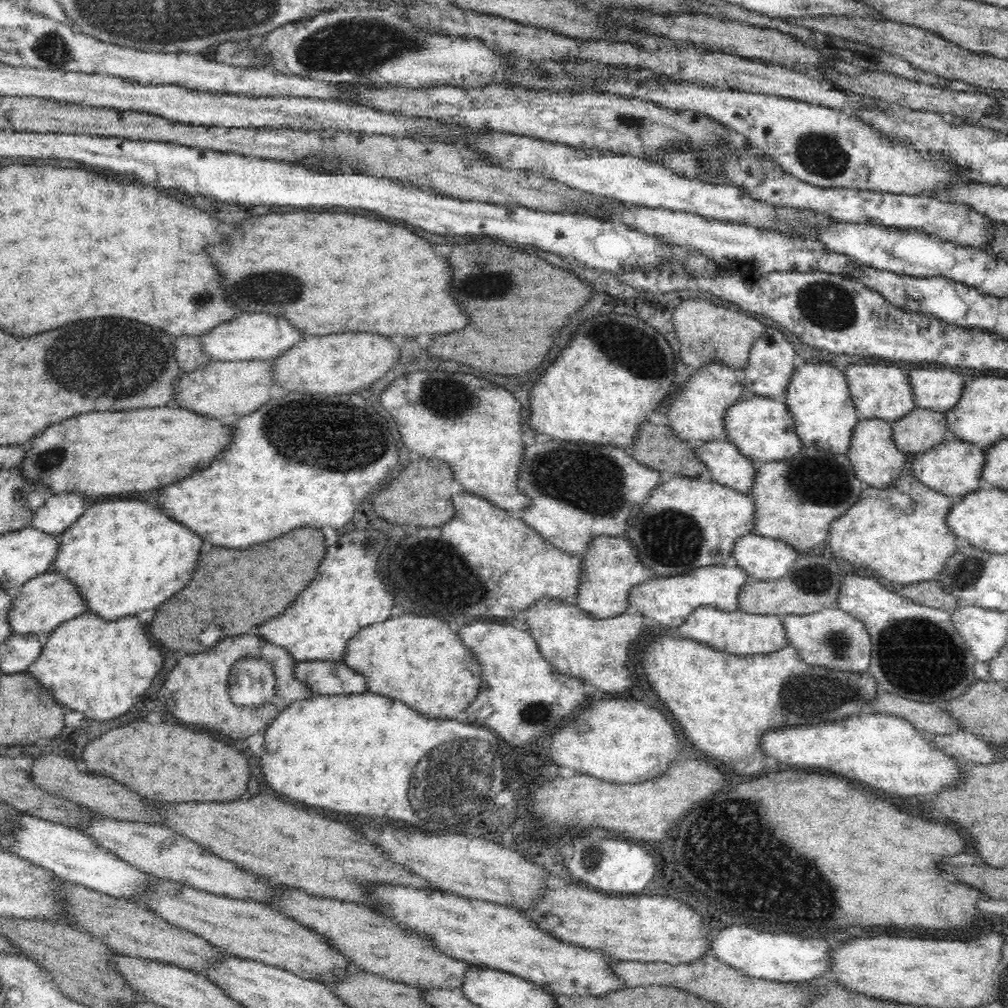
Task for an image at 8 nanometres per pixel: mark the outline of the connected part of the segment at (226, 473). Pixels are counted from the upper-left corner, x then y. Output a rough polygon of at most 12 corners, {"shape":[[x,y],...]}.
{"shape":[[276,393],[166,516],[234,550],[342,528],[398,464],[356,394]]}

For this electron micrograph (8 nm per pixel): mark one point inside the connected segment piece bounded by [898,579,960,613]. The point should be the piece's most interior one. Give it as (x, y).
(929, 593)

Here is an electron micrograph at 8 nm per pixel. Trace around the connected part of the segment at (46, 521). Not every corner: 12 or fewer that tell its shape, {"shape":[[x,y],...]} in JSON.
{"shape":[[80,494],[50,495],[30,526],[59,538],[80,518]]}

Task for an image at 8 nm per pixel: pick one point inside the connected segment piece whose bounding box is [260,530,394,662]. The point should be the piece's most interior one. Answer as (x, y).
(347, 593)

